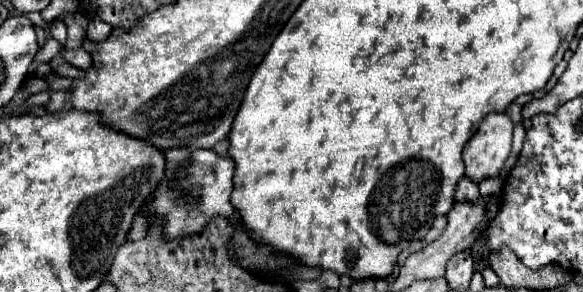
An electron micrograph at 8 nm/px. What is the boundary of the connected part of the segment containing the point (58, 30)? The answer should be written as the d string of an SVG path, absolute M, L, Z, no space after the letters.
M55 19L51 28L51 33L53 38L55 38L64 49L67 40L67 27L65 24L61 22L61 20Z

